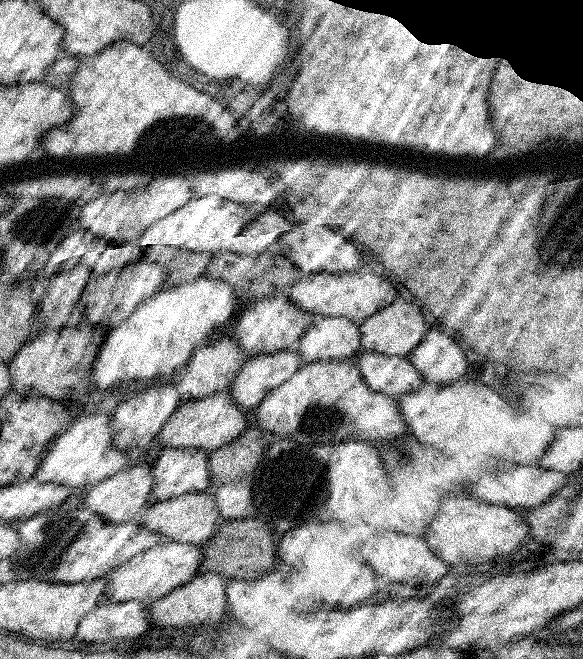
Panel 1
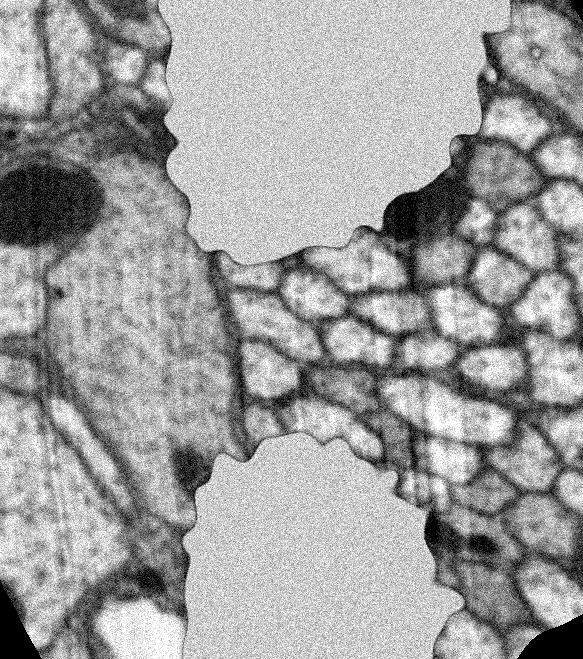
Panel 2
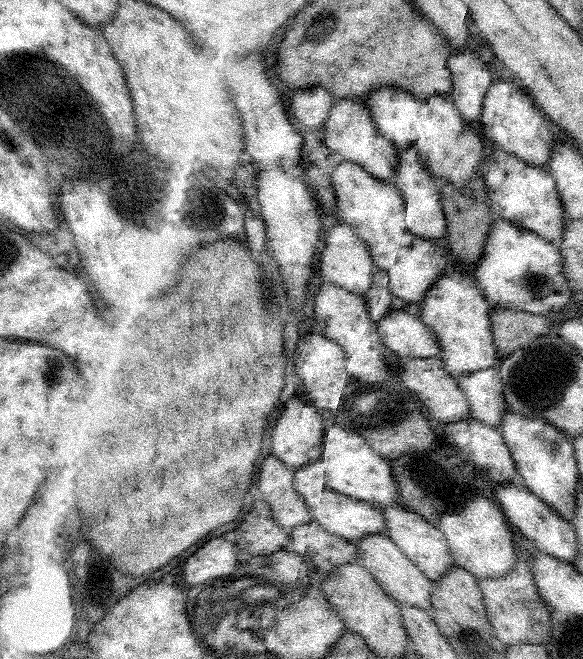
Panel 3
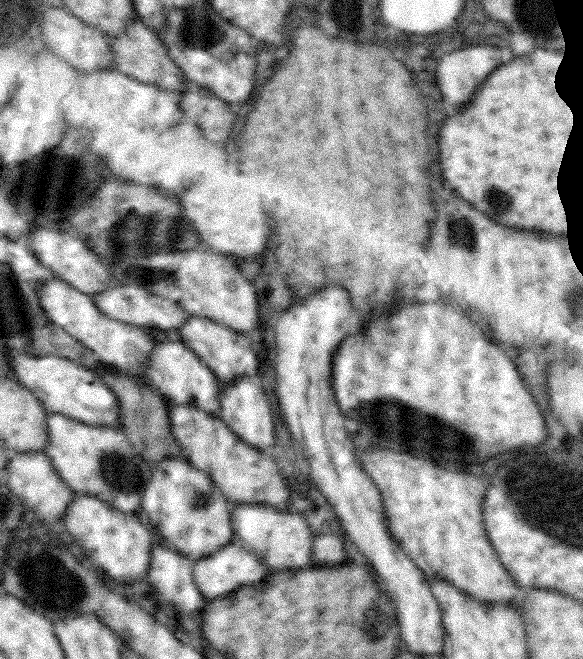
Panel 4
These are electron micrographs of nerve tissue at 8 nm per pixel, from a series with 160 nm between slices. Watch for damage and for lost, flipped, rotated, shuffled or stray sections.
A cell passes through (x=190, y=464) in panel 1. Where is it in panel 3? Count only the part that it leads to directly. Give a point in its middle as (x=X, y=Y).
(x=545, y=379)

